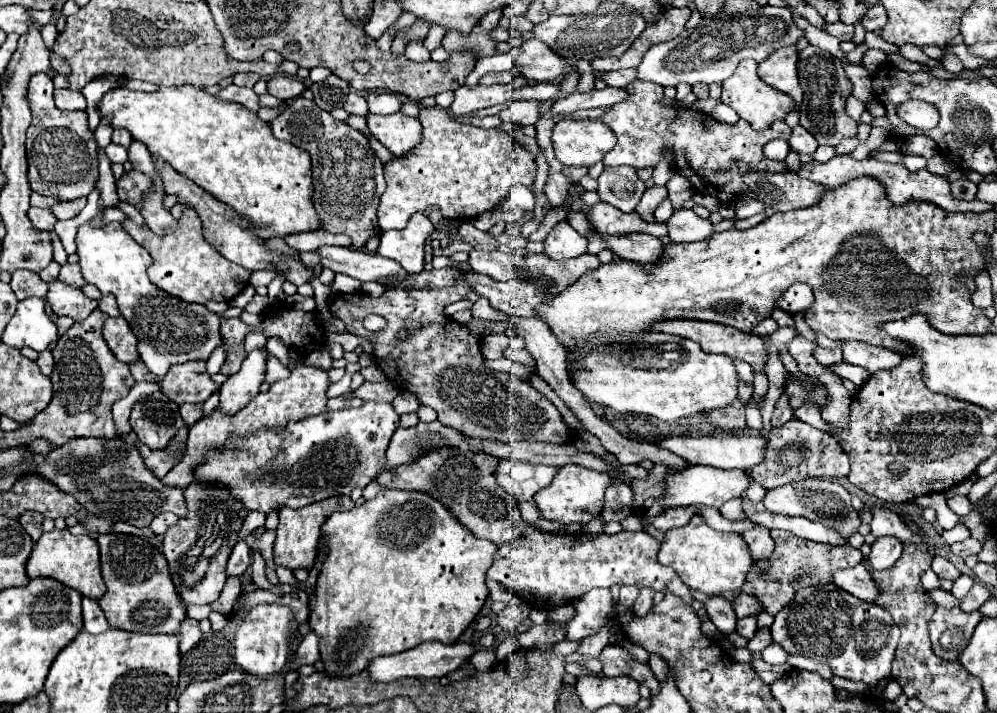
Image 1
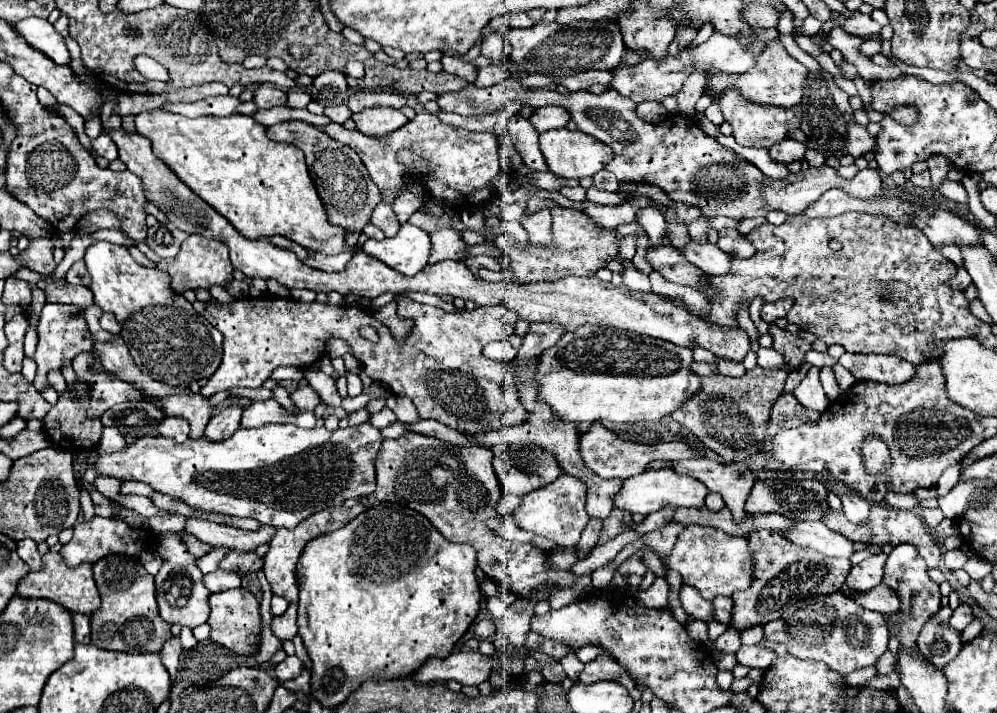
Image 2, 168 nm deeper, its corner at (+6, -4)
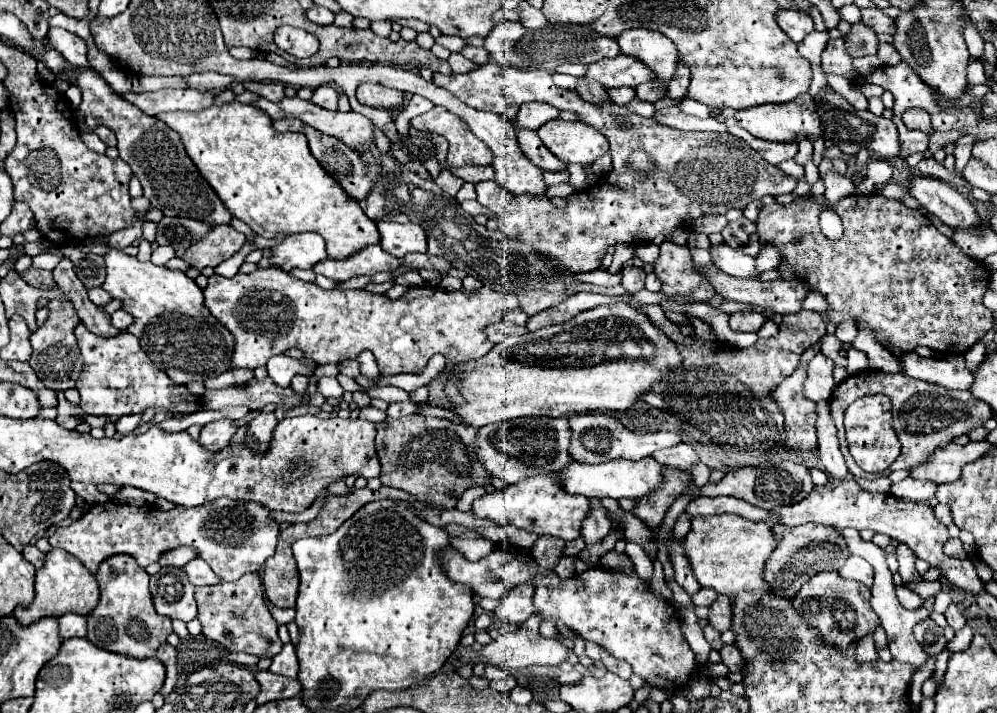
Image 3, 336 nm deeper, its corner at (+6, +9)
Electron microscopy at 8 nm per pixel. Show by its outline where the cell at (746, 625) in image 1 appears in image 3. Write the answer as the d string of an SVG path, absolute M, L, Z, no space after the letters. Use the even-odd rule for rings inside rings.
M706 625L706 627L704 627L704 639L710 643L710 647L712 647L712 649L716 649L716 651L720 651L720 649L722 649L720 633L716 633L716 629L714 629L714 627L710 627L710 625Z

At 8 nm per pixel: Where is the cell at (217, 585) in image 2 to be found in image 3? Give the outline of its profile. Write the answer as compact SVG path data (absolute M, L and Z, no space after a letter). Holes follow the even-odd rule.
M192 559L192 561L188 561L182 569L184 569L188 581L190 581L192 585L196 585L196 587L220 583L220 579L214 577L214 571L210 569L210 565L208 565L206 561L202 561L202 559Z

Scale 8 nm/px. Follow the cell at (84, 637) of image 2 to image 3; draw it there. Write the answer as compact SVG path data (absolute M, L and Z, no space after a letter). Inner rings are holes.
M66 613L58 621L60 637L70 639L70 637L86 637L86 617L76 615L76 613Z

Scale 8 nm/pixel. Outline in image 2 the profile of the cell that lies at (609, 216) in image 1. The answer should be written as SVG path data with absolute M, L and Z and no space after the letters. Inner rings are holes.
M620 260L620 264L624 266L624 272L622 272L622 280L624 284L630 288L630 290L636 290L636 292L650 292L650 280L648 280L648 274L640 272L632 260Z

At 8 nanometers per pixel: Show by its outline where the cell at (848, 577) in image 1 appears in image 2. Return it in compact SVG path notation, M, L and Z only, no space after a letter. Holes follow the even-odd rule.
M878 584L874 590L866 592L866 594L846 594L848 598L854 598L862 608L866 610L876 610L880 614L890 614L896 612L900 606L900 598L894 590L890 590L884 584Z

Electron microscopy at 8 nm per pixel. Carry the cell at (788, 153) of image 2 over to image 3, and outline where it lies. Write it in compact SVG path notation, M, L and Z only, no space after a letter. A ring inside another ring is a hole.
M736 123L734 125L728 125L728 131L740 139L744 139L752 149L756 149L764 161L768 161L770 165L778 165L782 161L788 161L788 159L794 159L796 151L798 151L798 143L772 143L772 141L762 141L762 139L756 139L754 135L750 135L748 131L744 131L742 127L738 127Z

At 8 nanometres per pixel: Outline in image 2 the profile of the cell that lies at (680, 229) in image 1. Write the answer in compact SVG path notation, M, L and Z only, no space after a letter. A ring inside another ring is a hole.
M688 238L688 242L680 248L680 254L694 266L698 266L706 274L728 274L730 272L730 256L718 250L712 242L696 242Z

